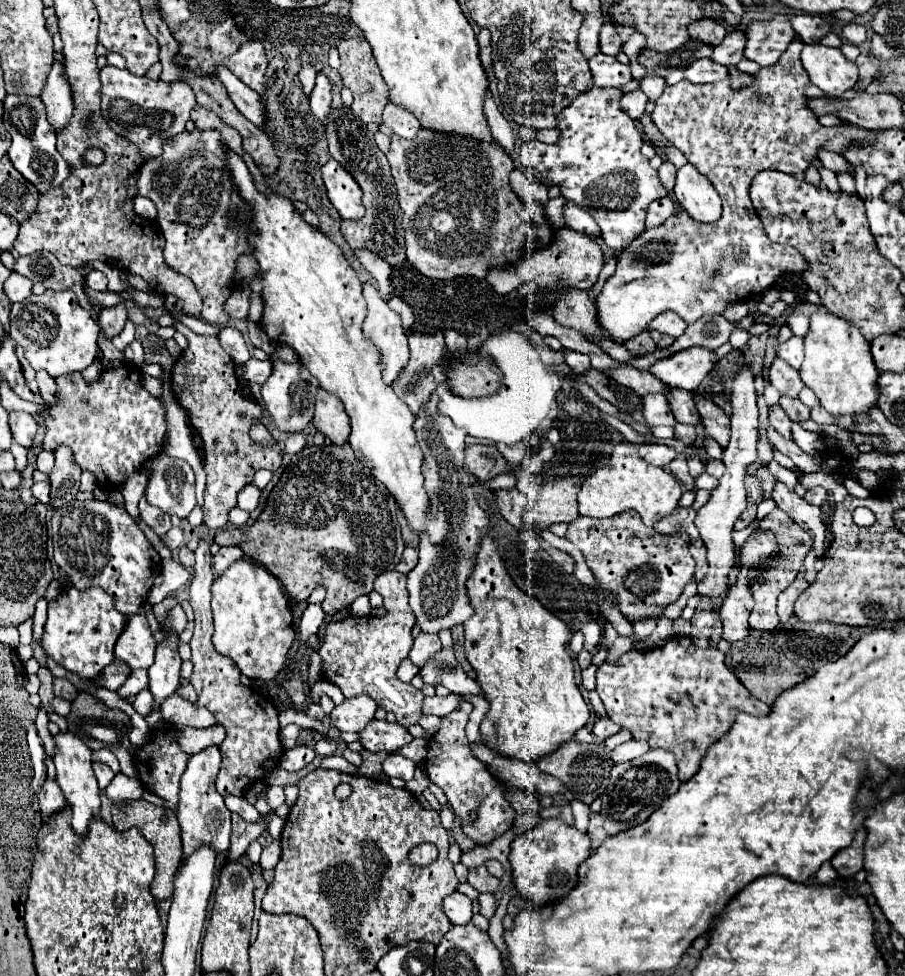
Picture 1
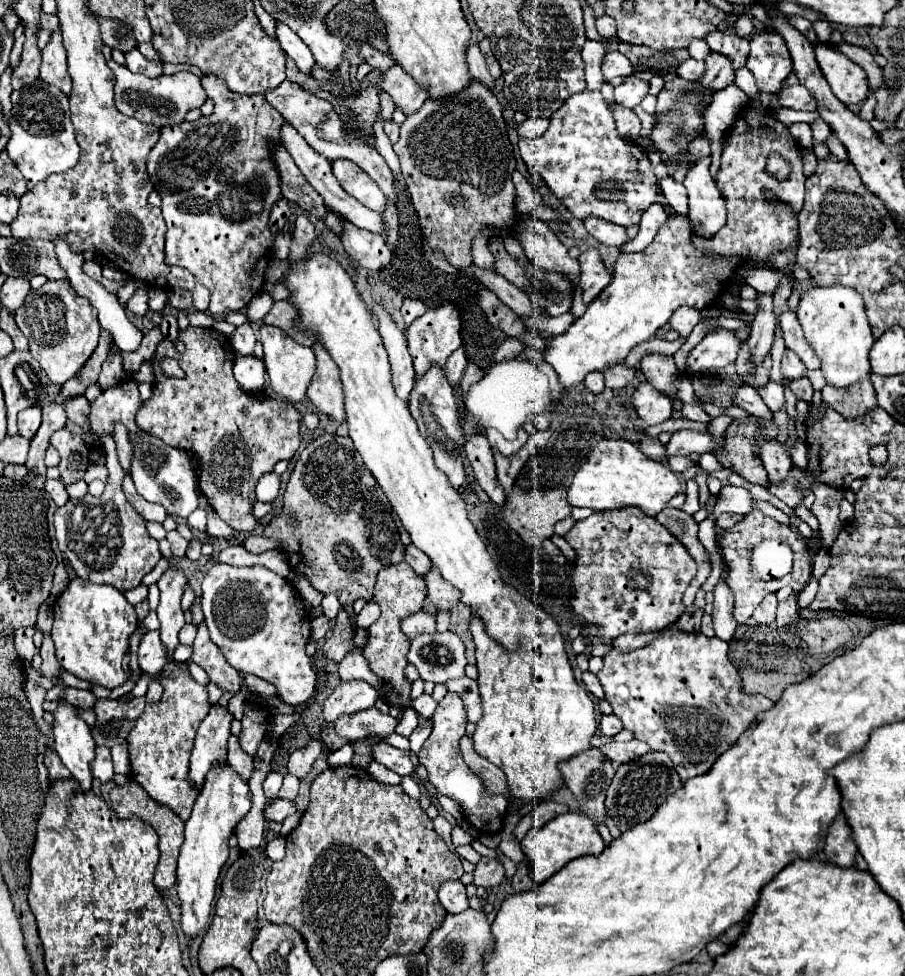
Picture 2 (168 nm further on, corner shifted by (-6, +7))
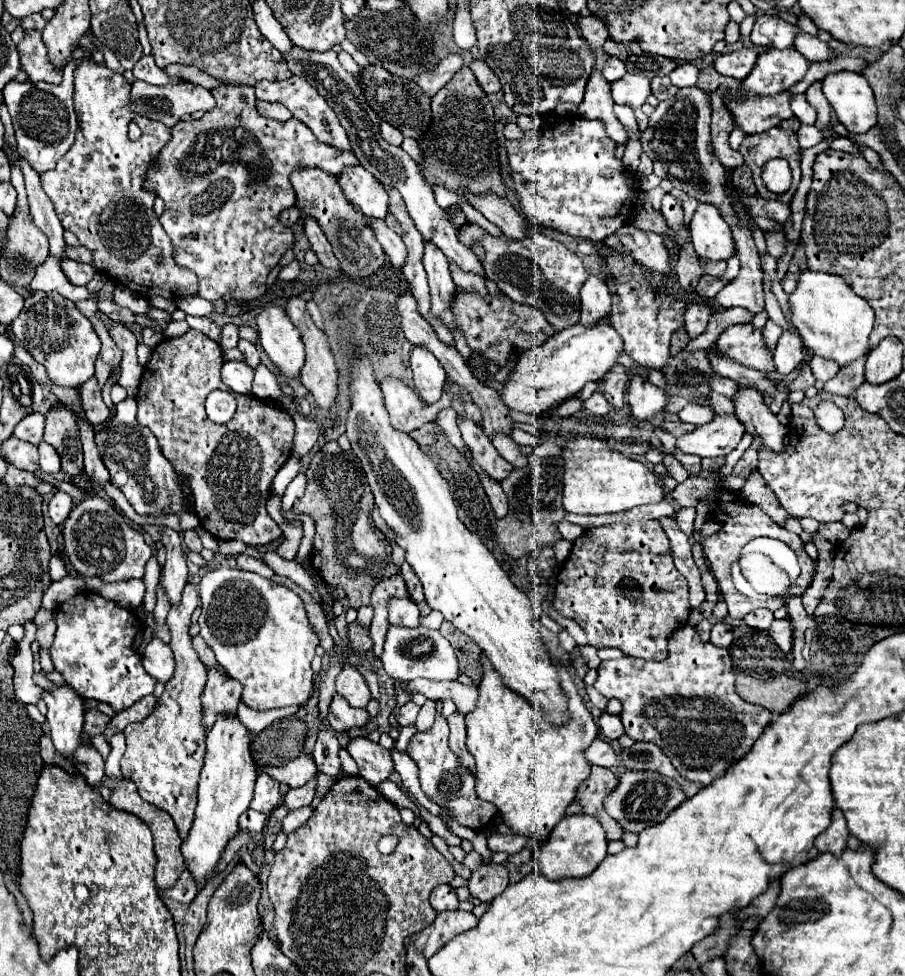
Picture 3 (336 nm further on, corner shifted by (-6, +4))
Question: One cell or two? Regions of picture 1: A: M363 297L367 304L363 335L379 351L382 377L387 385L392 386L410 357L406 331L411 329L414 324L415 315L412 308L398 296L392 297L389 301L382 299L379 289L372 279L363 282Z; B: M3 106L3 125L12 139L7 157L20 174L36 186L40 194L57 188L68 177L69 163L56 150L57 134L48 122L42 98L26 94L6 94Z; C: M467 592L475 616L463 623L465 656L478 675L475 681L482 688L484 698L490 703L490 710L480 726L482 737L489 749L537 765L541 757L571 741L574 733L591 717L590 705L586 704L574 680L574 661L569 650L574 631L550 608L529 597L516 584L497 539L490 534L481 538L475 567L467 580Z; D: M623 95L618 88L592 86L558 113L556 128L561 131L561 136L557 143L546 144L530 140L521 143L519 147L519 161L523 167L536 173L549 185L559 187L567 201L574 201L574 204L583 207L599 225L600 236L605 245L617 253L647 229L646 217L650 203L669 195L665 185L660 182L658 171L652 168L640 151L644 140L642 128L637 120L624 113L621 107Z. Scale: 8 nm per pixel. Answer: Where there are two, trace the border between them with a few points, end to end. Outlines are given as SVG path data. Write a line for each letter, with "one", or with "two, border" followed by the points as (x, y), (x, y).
A: two, border (387, 301), (387, 304), (399, 317), (401, 325), (406, 330)
B: one
C: one
D: one

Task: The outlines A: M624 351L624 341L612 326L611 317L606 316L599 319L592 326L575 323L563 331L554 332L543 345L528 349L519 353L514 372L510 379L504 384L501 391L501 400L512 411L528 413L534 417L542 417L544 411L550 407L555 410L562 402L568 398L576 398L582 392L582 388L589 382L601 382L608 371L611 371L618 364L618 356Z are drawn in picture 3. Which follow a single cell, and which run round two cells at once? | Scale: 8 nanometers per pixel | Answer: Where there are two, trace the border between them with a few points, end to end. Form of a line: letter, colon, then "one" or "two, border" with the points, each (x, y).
A: one

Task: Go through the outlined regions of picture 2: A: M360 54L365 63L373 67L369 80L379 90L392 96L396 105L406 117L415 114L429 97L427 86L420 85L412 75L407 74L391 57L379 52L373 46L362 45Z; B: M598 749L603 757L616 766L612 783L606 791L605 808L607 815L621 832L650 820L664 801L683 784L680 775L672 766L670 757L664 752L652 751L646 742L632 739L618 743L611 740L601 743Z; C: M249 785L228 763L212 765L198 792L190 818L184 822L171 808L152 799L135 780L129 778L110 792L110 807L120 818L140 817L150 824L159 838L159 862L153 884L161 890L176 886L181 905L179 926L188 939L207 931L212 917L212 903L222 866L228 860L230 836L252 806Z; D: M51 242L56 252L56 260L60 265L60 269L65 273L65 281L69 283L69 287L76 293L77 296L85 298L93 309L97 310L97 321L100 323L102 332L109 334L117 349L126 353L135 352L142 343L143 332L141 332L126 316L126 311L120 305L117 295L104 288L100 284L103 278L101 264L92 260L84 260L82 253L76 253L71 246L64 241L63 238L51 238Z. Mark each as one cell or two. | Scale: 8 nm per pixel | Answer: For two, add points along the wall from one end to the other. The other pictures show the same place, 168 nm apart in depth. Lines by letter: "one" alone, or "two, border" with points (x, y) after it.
A: two, border (394, 62), (380, 73), (376, 85)
B: two, border (651, 751), (634, 760), (616, 766)
C: two, border (185, 822), (183, 841), (176, 861), (175, 885)
D: two, border (84, 261), (81, 269), (90, 277), (99, 281)

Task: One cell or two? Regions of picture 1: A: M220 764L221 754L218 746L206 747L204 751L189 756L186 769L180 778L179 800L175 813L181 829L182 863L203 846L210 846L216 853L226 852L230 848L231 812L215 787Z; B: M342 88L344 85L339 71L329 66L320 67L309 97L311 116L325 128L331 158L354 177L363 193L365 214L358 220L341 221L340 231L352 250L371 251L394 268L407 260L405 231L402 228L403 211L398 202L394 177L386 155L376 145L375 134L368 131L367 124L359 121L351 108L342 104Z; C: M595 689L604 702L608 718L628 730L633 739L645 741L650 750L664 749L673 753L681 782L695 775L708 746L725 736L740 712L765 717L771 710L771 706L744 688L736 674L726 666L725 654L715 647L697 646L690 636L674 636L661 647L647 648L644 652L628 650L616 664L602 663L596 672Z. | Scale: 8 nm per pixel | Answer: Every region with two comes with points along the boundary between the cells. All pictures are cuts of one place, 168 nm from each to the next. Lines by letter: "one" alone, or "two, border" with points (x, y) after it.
A: one
B: two, border (320, 70), (331, 86), (331, 110), (324, 127)
C: one

